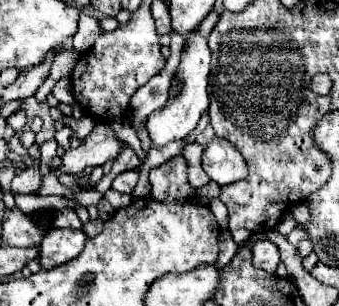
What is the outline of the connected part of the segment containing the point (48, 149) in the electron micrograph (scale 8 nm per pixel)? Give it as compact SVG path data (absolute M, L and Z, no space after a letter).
M47 140L47 142L41 144L41 172L43 172L43 176L49 174L49 168L47 166L53 160L55 150L57 150L57 140Z

